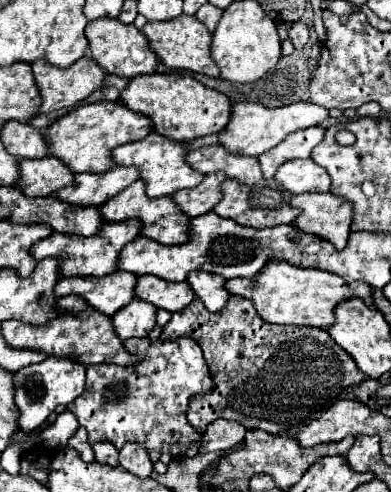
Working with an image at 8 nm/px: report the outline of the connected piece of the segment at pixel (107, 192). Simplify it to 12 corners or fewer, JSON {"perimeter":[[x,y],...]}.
{"perimeter":[[138,169],[76,173],[54,197],[78,207],[102,205],[136,179]]}

